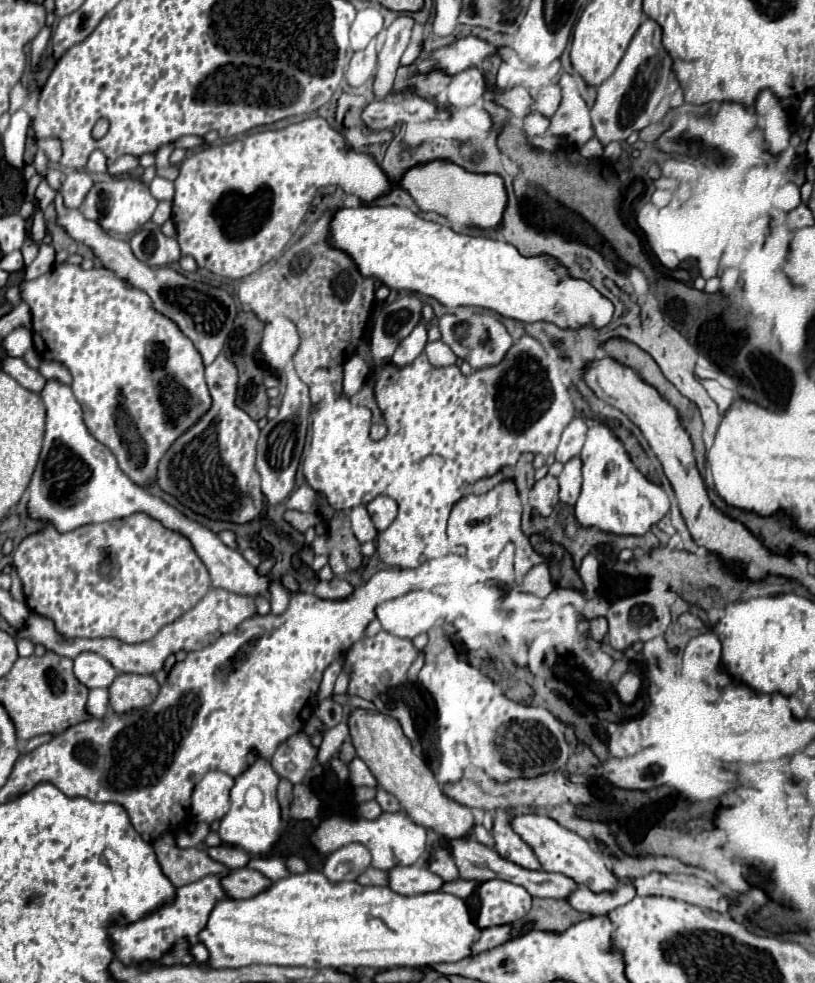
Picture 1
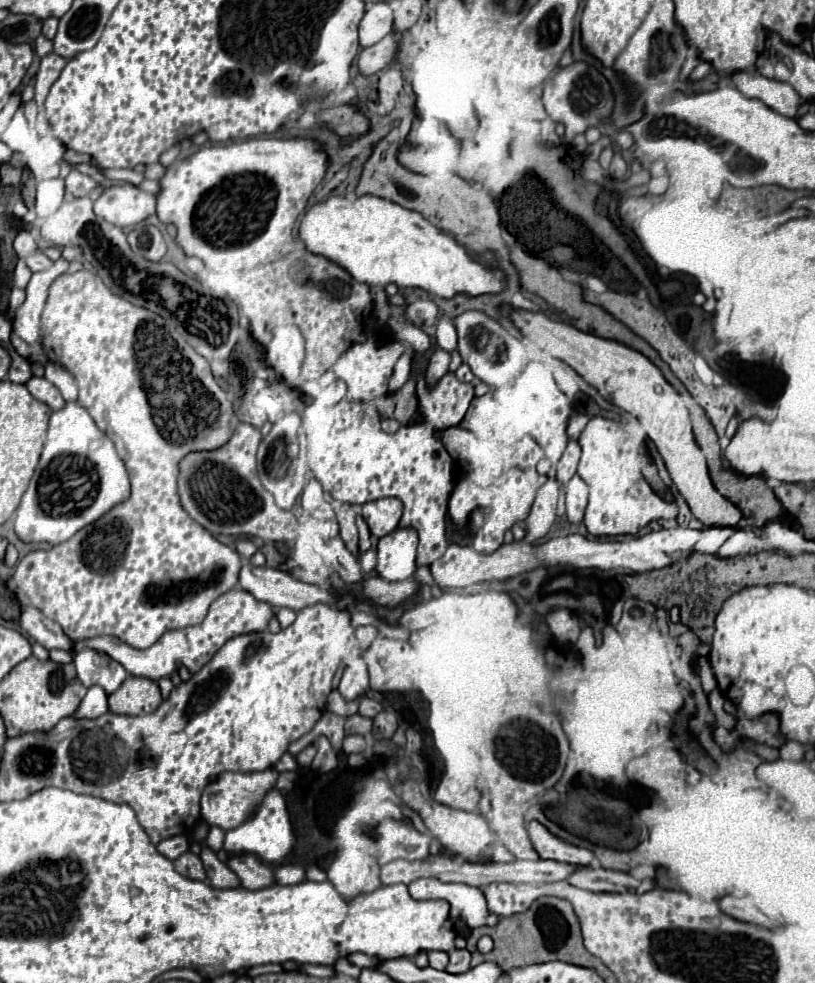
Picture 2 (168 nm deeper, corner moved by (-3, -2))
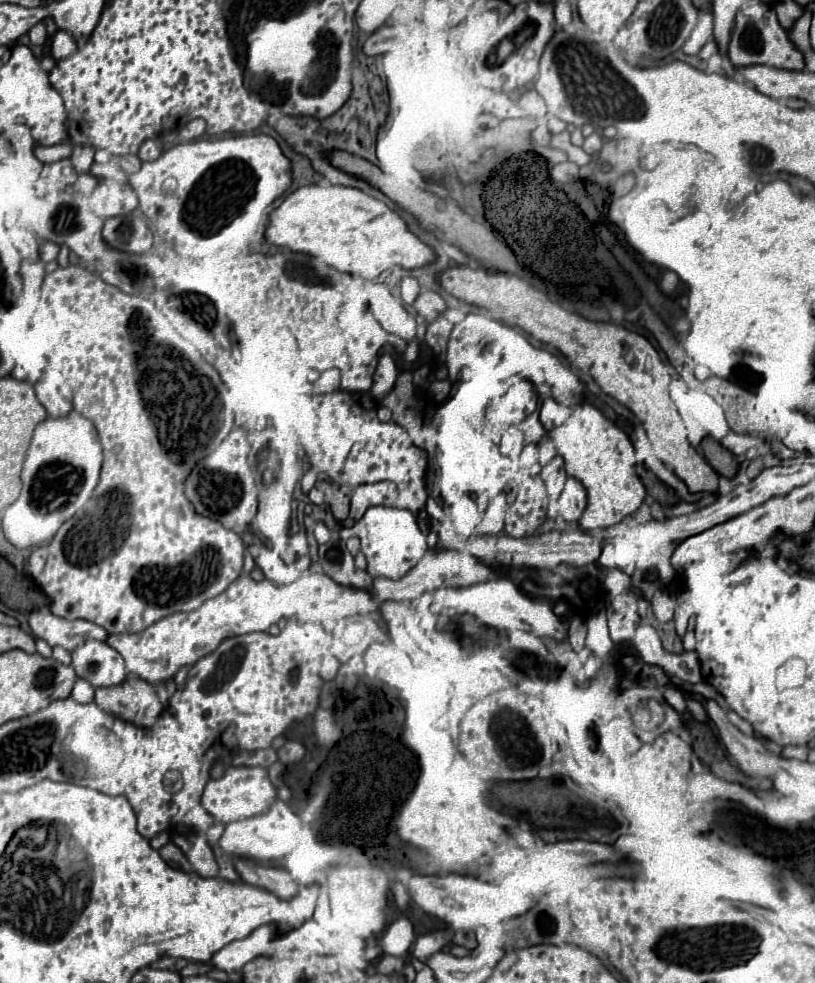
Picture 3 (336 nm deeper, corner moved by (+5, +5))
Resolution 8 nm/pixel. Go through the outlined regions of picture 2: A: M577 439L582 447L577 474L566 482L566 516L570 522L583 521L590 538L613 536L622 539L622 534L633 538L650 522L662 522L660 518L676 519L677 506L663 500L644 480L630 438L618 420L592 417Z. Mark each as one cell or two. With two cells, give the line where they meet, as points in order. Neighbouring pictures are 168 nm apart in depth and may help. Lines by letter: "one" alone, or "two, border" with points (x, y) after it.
A: two, border (577, 473), (588, 488), (588, 499), (582, 516), (583, 520)

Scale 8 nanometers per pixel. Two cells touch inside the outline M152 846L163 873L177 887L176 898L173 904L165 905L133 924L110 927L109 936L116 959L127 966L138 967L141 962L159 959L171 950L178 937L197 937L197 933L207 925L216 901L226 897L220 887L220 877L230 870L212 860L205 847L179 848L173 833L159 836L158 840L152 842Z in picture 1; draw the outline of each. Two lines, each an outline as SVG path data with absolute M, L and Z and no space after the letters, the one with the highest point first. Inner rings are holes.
M173 833L159 836L152 846L160 868L177 888L202 880L205 876L222 877L230 871L212 860L205 847L179 848Z
M215 875L205 876L202 880L177 888L173 904L165 905L133 924L110 927L109 936L116 959L127 966L136 967L141 962L159 959L162 954L171 950L178 937L197 937L197 933L207 925L208 916L216 901L225 897L225 891L220 887L220 877Z

